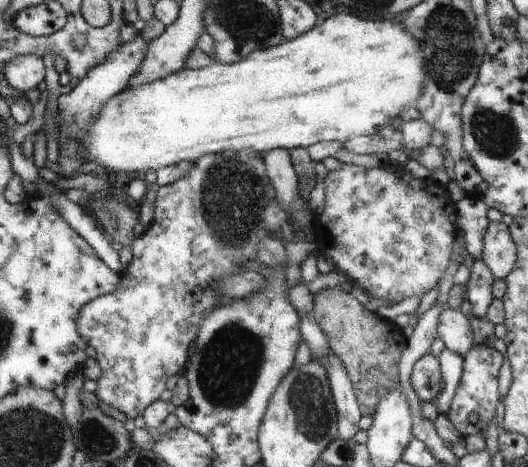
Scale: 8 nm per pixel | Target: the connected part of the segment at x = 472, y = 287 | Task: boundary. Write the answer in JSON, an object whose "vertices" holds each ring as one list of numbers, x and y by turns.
{"vertices":[[482,256,474,260,470,272,468,283,465,284,466,299,471,303,475,315,485,318,487,309,494,299,492,284,495,278]]}

